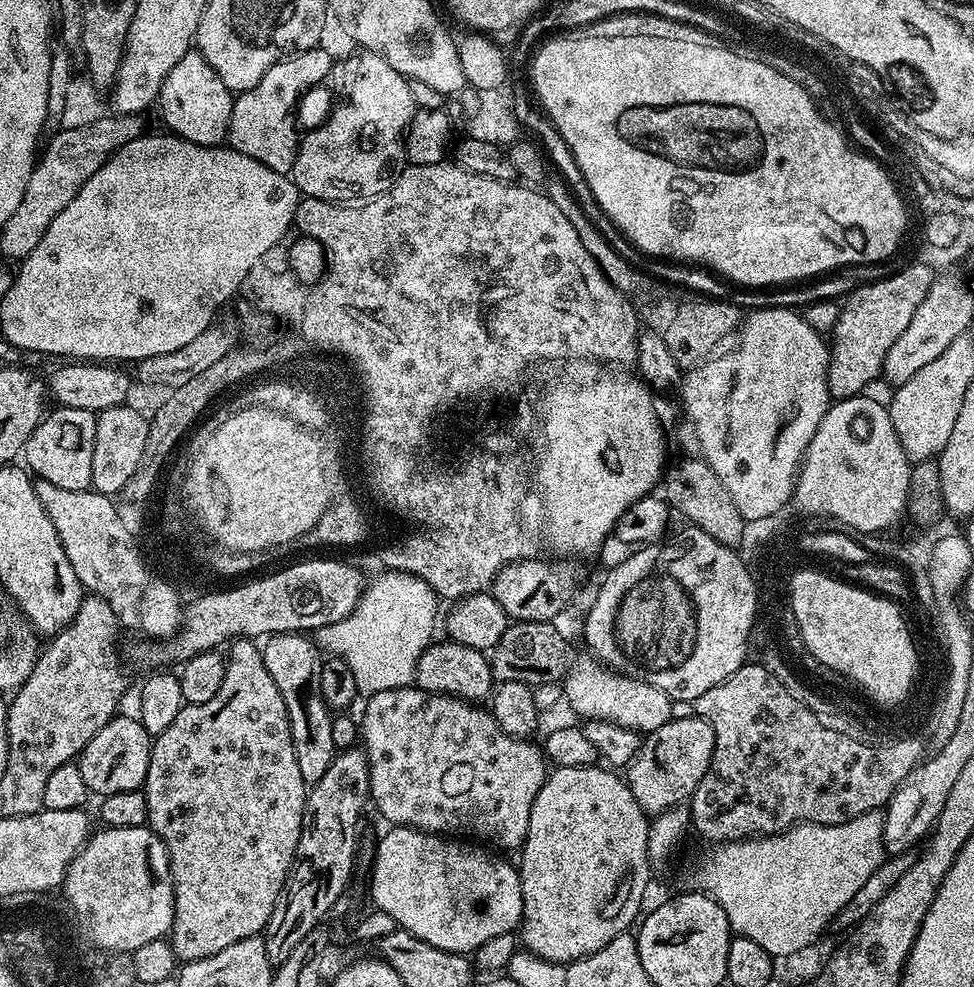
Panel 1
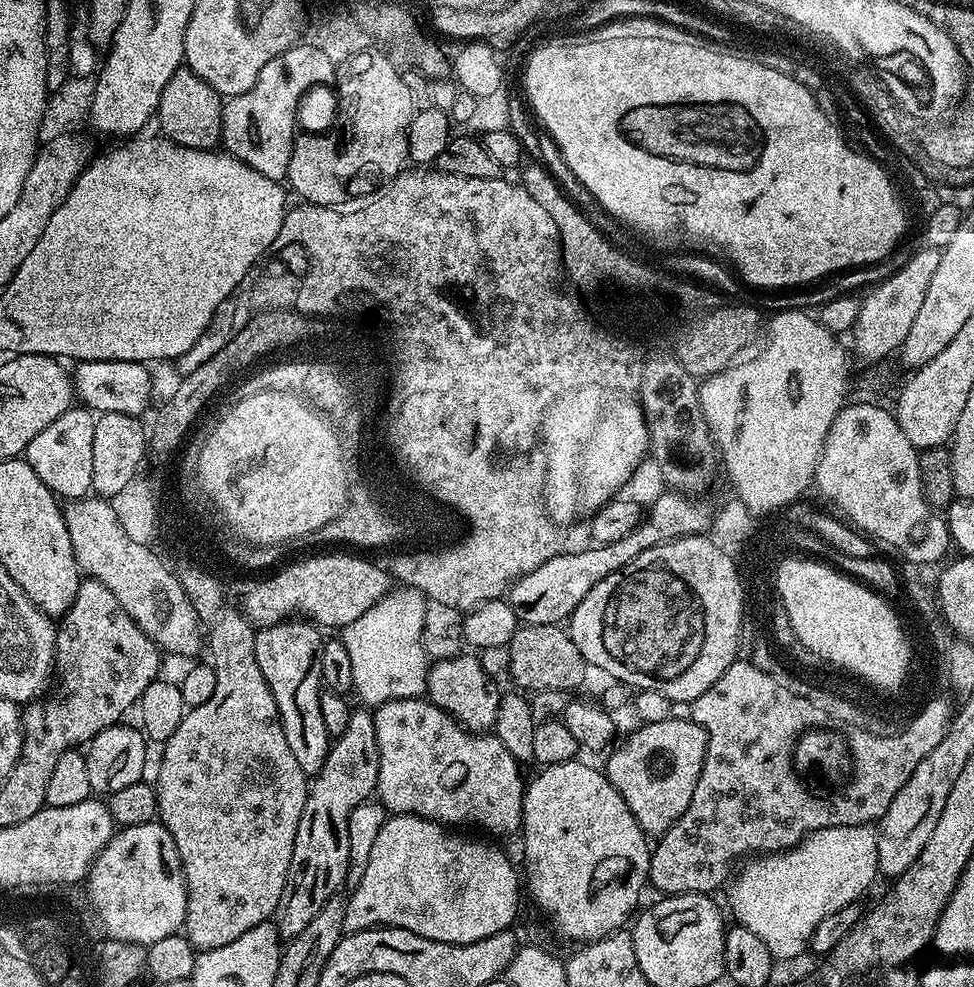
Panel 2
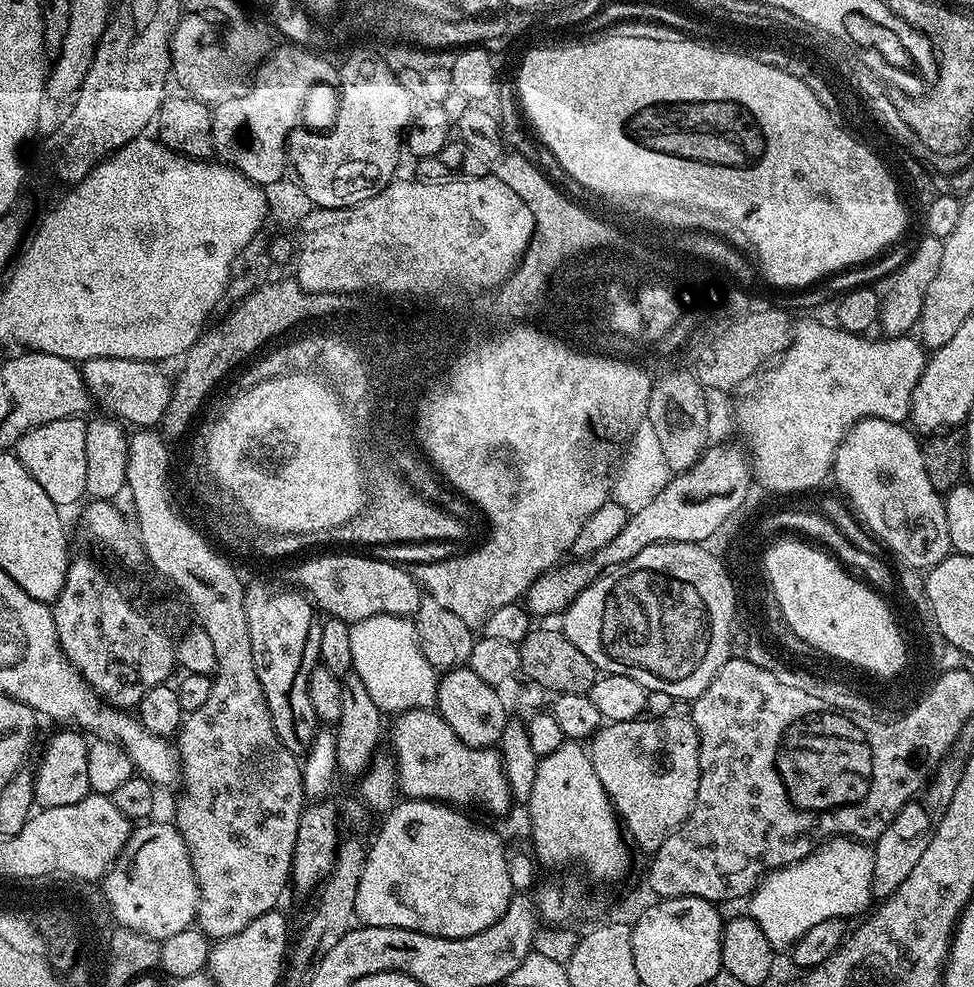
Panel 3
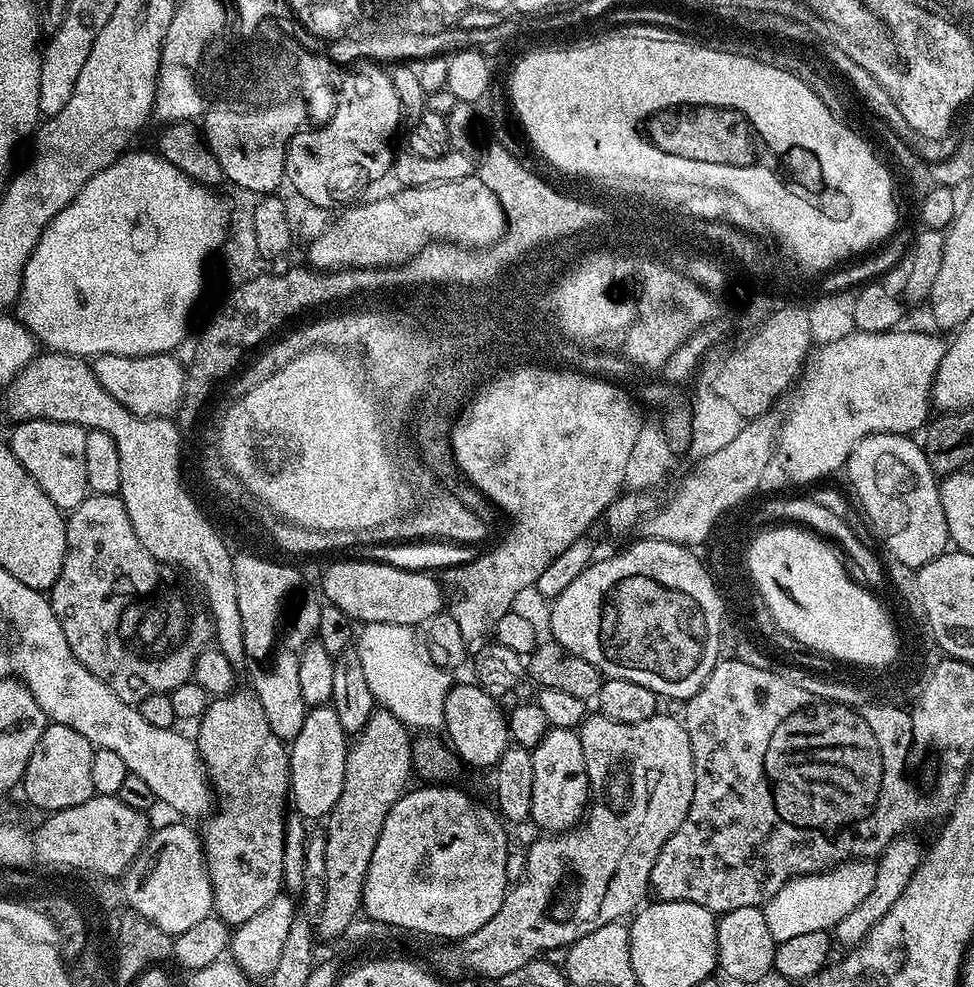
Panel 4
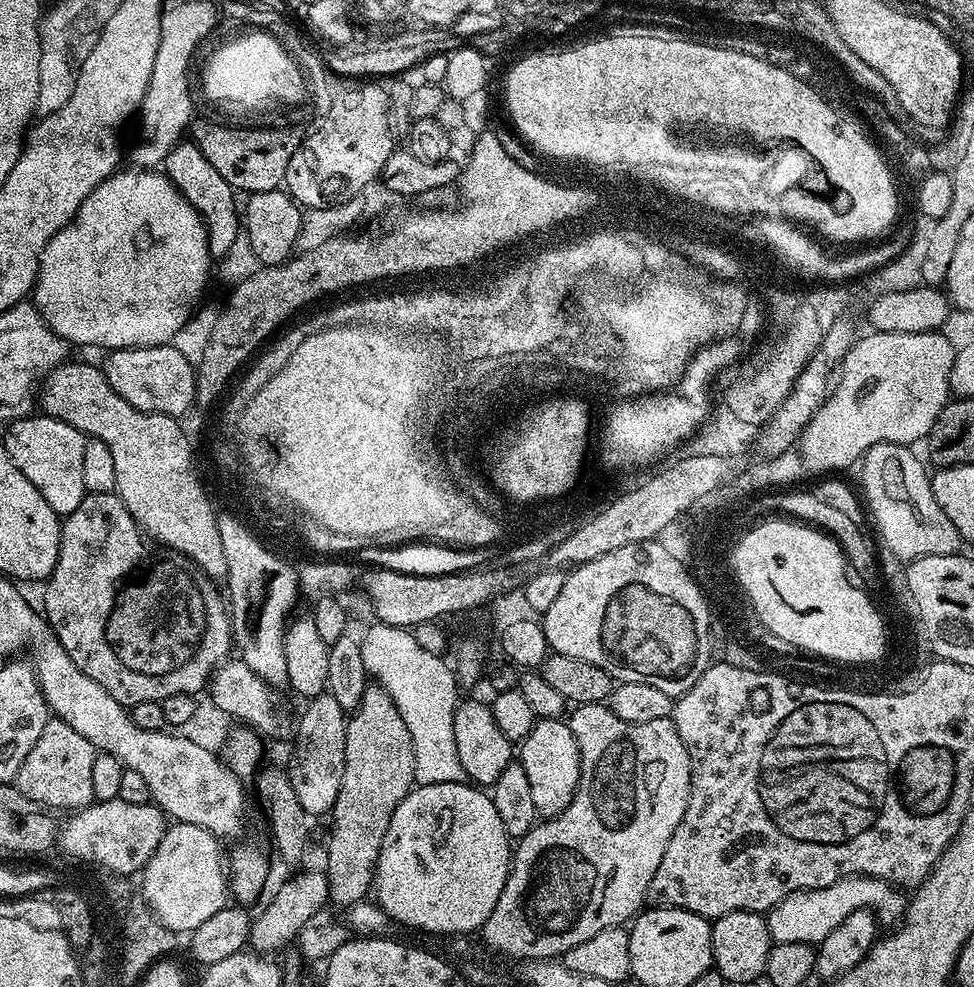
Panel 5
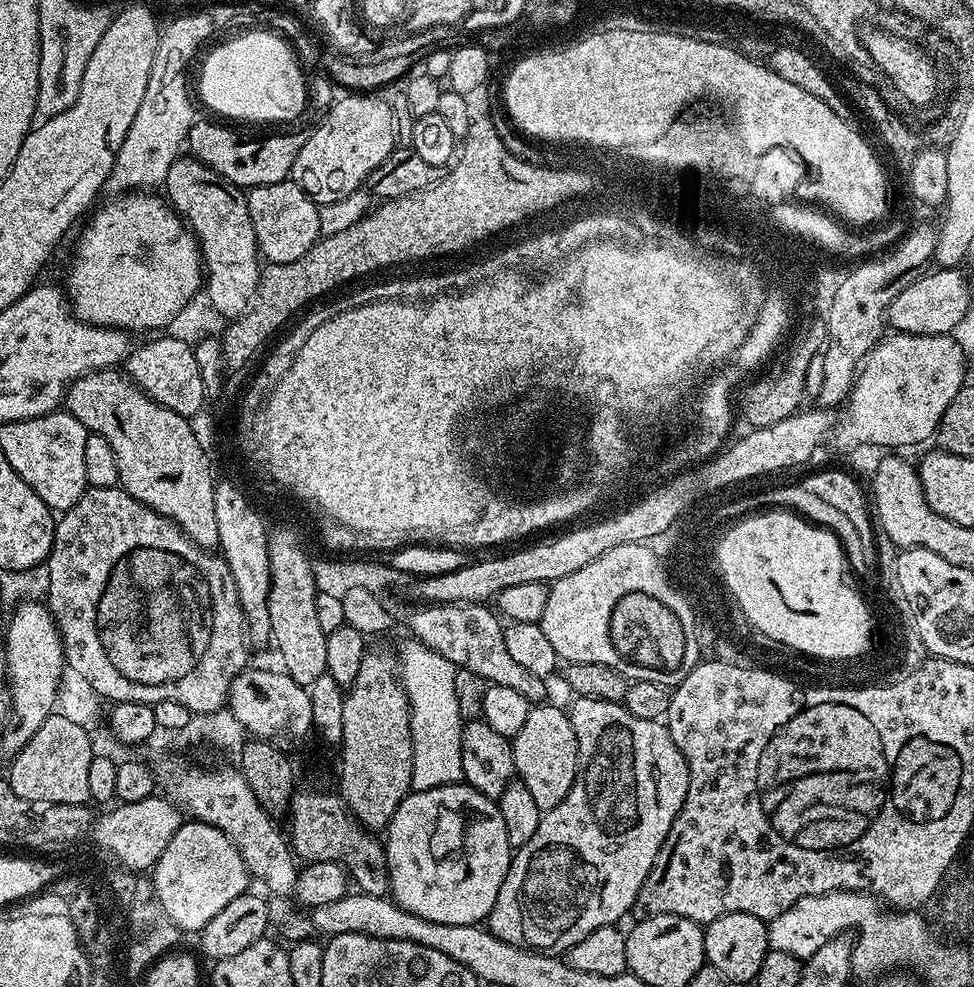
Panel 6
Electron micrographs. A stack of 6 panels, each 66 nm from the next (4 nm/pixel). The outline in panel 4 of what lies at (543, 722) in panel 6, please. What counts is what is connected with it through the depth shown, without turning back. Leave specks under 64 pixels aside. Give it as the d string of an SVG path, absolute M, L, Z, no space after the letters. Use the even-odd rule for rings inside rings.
M549 727L544 733L542 742L531 749L532 761L534 762L534 802L532 803L531 823L544 828L545 833L555 834L566 832L569 828L576 827L580 823L590 799L588 790L588 775L586 774L586 758L582 758L582 742L579 735L571 728Z

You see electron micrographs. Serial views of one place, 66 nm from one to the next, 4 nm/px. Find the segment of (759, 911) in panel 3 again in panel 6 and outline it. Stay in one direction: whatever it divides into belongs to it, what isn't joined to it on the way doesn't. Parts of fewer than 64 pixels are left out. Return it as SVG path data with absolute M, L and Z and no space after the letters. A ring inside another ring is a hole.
M827 892L817 896L799 897L790 906L790 910L767 921L769 949L807 958L840 933L847 933L849 930L862 932L865 928L880 928L880 924L892 924L892 920L880 920L880 916L876 916L878 903L880 900L867 892Z

